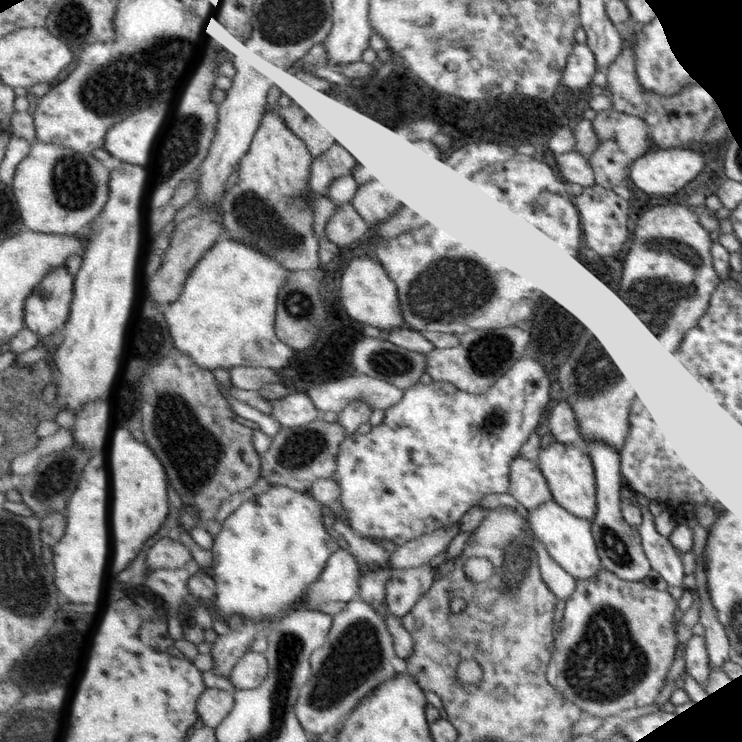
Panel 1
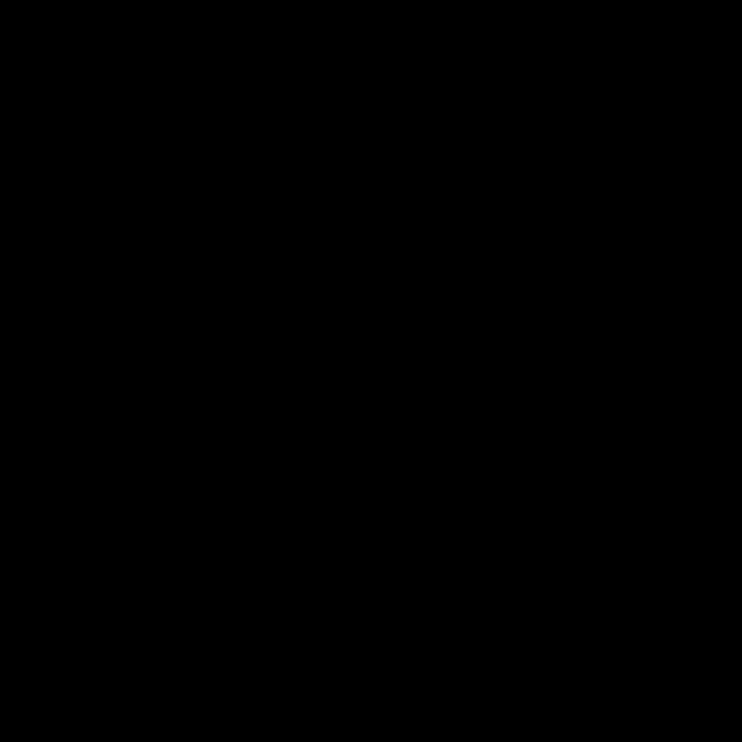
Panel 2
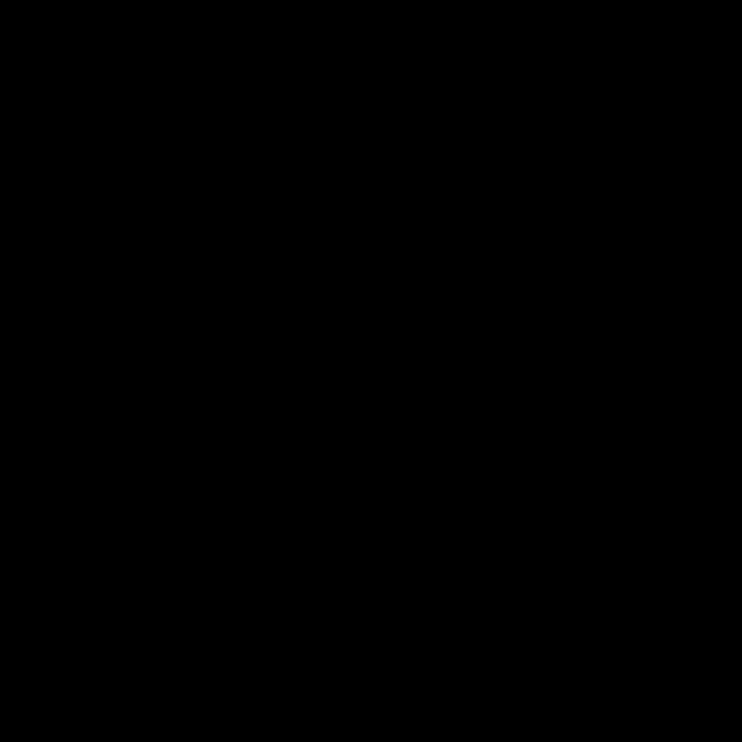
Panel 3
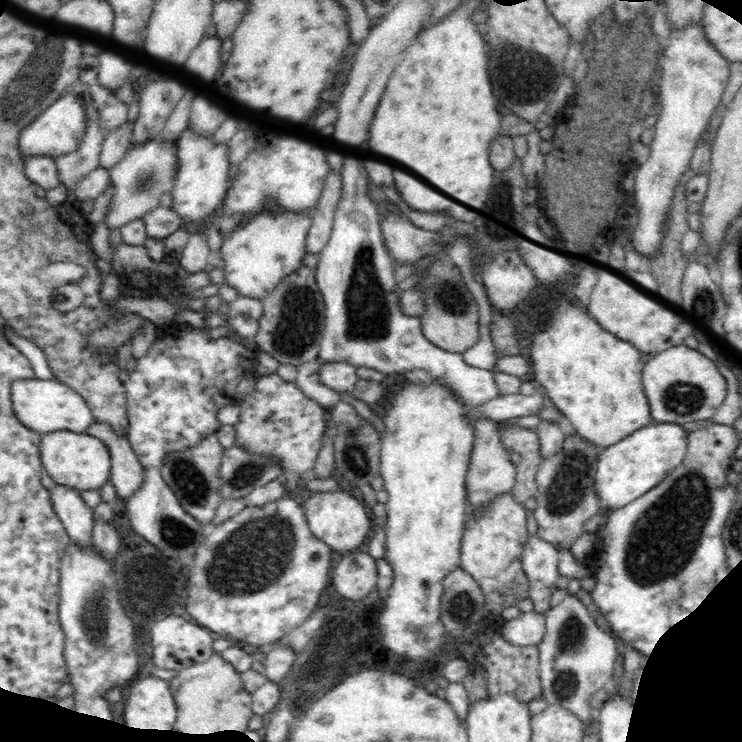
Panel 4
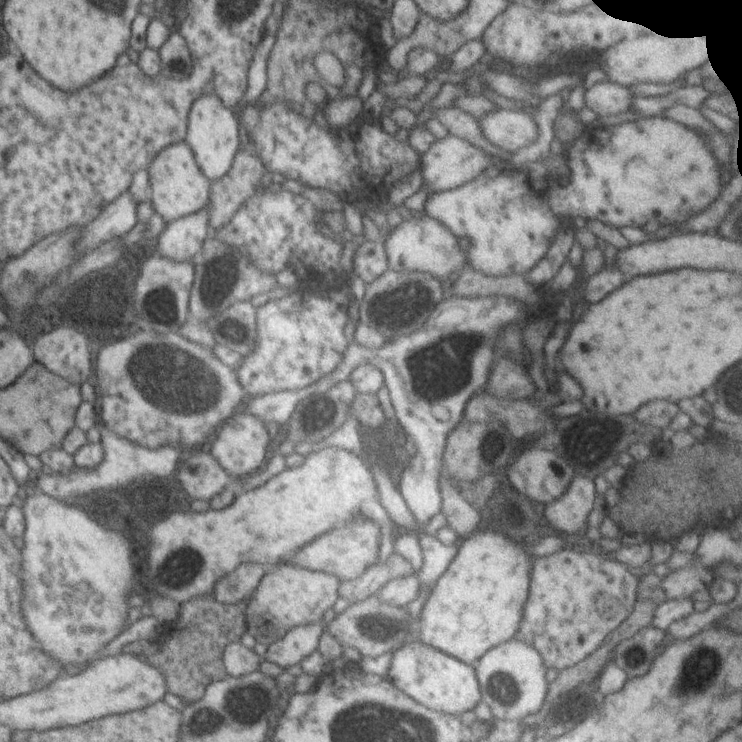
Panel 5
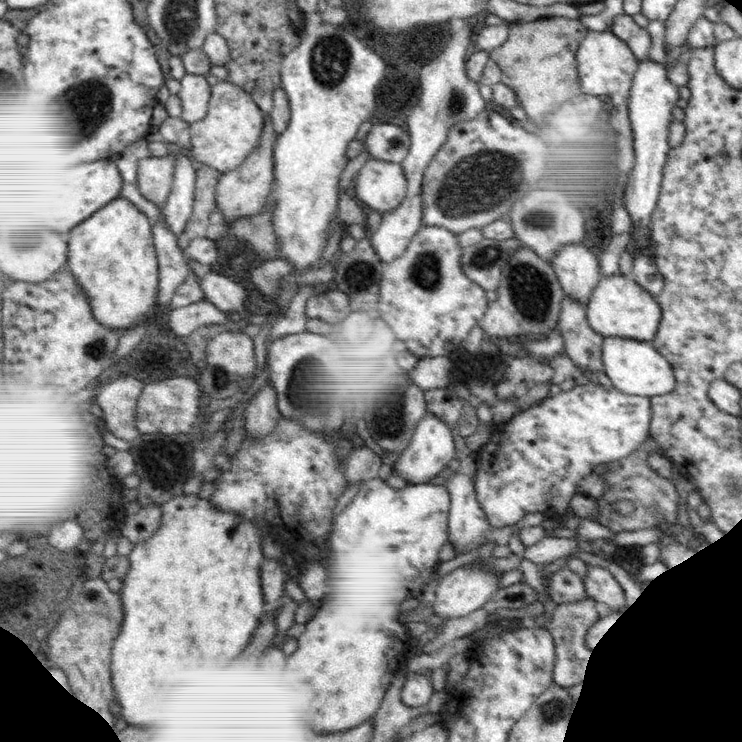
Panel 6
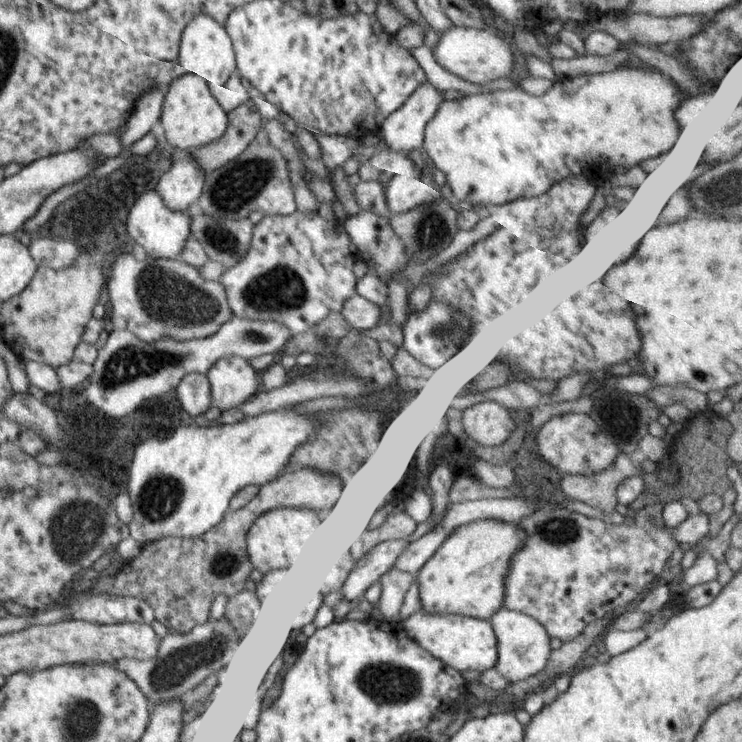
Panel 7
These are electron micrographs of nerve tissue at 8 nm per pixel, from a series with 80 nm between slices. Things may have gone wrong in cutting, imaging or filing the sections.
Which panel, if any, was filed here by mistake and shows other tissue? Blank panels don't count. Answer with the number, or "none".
none

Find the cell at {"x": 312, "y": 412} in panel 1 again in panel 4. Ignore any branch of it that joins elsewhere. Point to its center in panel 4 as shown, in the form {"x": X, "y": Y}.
{"x": 341, "y": 377}

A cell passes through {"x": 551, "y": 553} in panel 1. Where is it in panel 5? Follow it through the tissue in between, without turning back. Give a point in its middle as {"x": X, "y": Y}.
{"x": 212, "y": 130}

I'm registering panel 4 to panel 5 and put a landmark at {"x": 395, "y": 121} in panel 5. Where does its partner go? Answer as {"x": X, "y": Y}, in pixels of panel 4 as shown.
{"x": 131, "y": 234}

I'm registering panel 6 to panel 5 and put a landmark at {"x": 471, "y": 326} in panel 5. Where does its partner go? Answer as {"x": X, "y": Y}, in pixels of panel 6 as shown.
{"x": 327, "y": 447}

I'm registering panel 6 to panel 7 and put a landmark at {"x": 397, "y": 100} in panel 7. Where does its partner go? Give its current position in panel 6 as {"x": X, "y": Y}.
{"x": 485, "y": 492}

